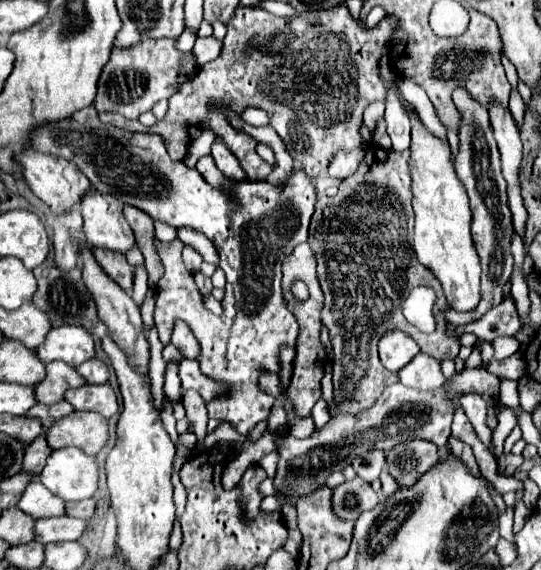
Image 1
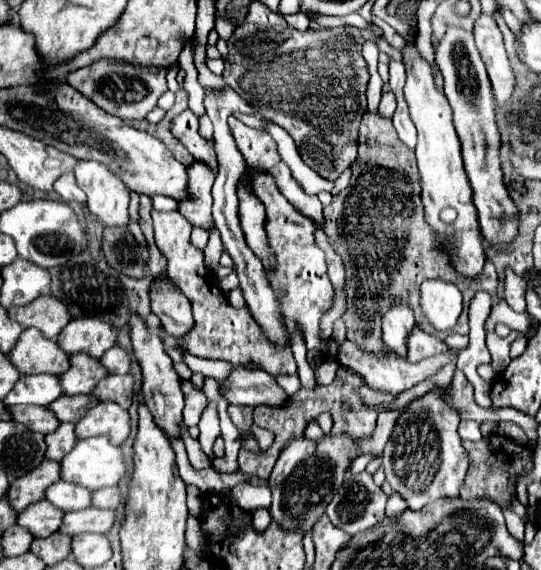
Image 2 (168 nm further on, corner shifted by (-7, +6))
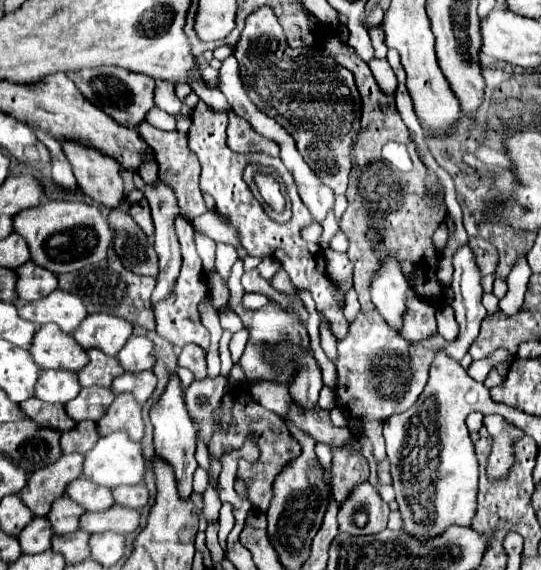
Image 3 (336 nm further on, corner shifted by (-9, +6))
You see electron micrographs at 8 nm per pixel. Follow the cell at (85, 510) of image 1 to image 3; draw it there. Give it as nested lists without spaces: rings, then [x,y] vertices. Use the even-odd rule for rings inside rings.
[[[136,484],[136,486],[118,486],[114,488],[114,498],[116,504],[120,506],[128,506],[128,508],[142,508],[148,504],[150,492],[144,484]]]

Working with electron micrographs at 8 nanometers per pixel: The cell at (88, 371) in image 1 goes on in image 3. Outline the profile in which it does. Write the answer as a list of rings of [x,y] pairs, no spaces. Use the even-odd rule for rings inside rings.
[[[132,336],[124,344],[124,348],[118,354],[120,364],[126,372],[142,372],[150,370],[156,362],[154,356],[154,342],[146,336]]]

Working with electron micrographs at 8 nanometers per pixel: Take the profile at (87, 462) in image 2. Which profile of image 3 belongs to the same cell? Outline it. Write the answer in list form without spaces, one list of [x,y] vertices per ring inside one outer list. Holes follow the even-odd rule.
[[[112,432],[108,436],[102,436],[100,442],[96,442],[92,450],[88,450],[84,460],[84,478],[108,488],[116,488],[122,484],[140,484],[144,480],[144,470],[146,460],[142,454],[142,444],[132,442],[126,432]]]

